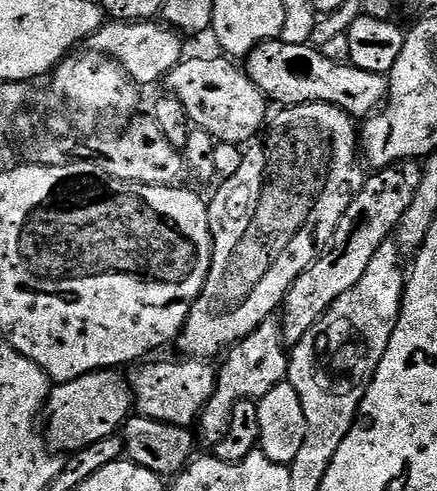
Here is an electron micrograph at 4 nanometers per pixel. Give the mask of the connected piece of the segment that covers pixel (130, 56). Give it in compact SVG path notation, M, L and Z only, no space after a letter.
M158 19L149 21L111 20L104 23L88 42L89 52L111 57L139 87L165 82L166 76L184 59L182 53L183 34Z

